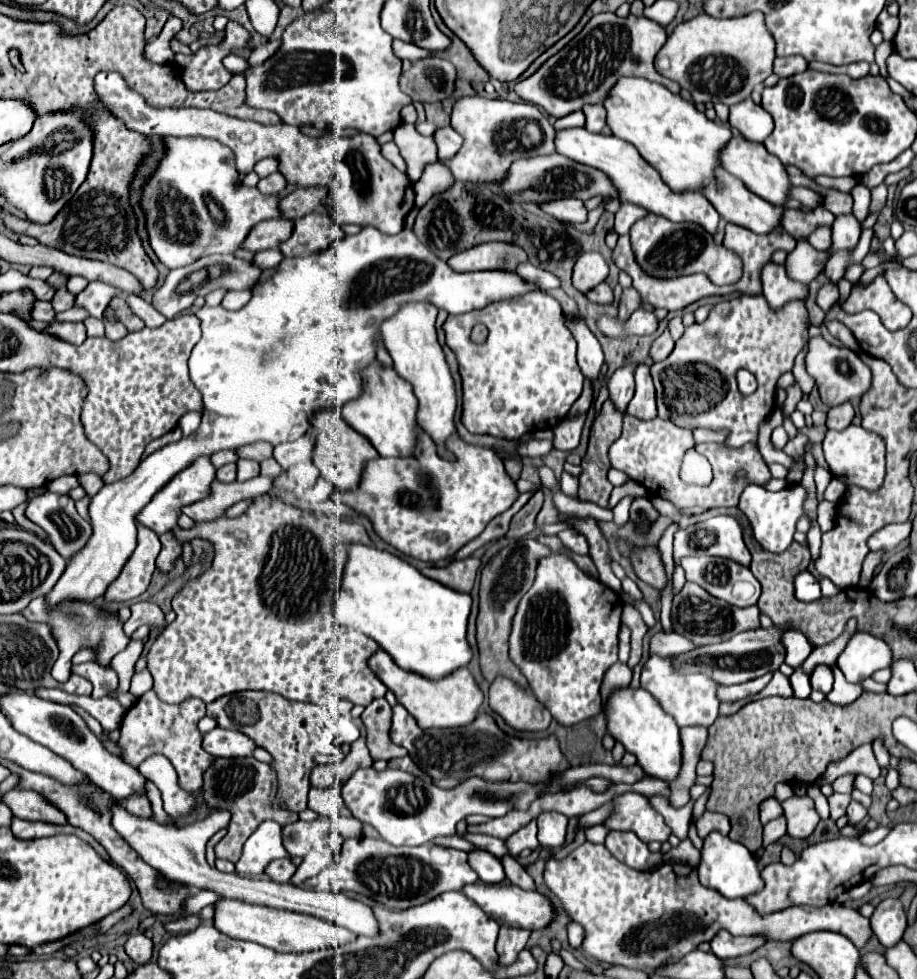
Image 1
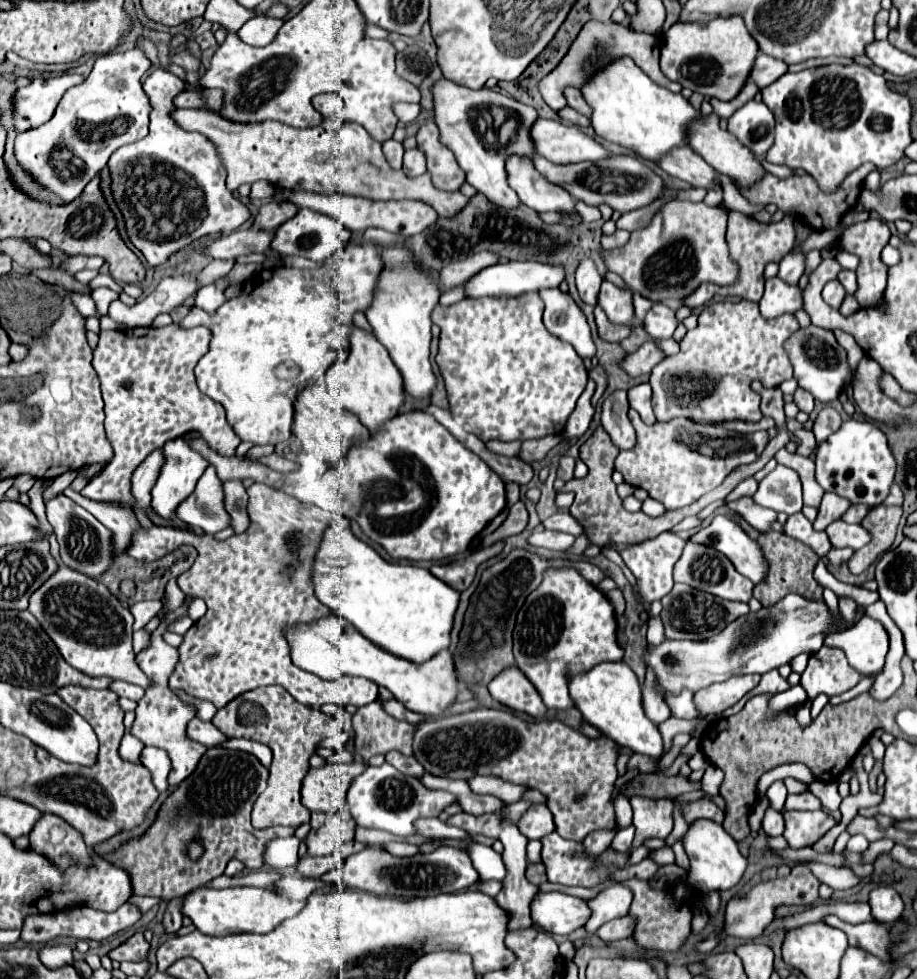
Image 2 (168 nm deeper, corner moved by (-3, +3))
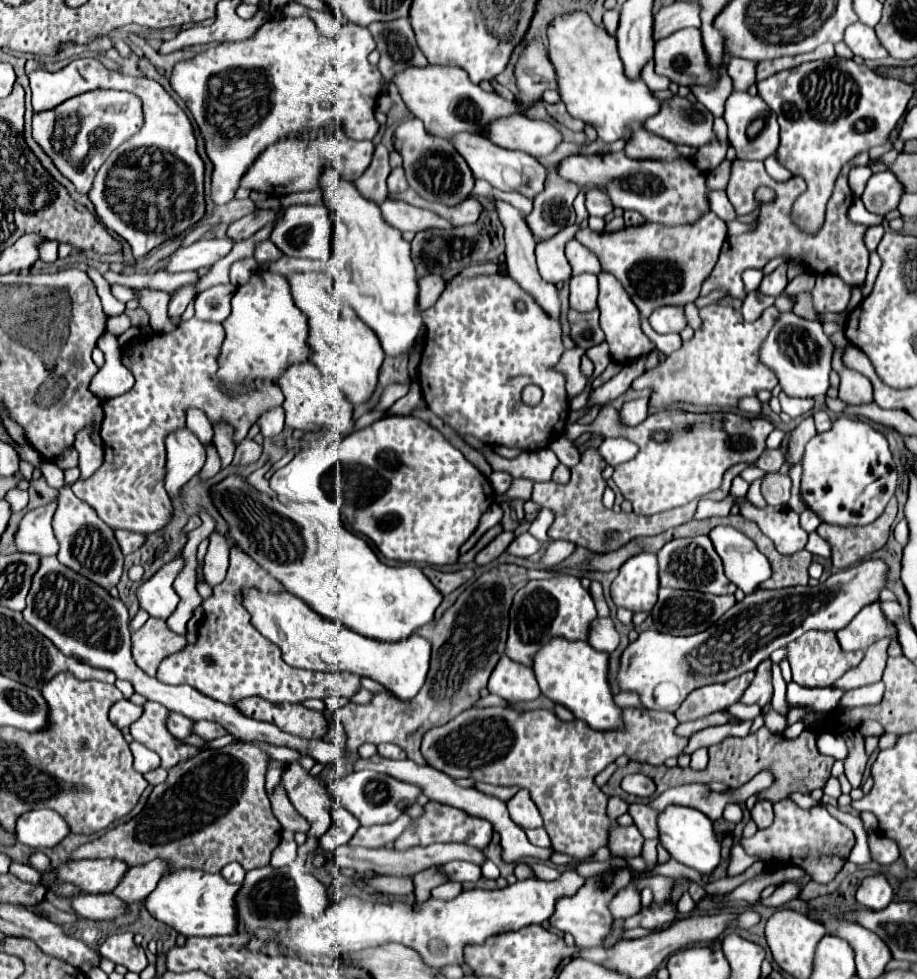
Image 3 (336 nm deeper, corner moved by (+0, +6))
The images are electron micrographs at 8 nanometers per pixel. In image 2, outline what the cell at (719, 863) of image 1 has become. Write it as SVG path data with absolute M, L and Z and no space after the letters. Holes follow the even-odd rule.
M697 819L689 825L687 833L683 835L683 847L691 861L691 871L687 875L687 883L693 889L699 889L703 893L709 891L725 891L739 883L743 877L743 871L747 867L747 859L739 853L735 839L715 821L709 819Z

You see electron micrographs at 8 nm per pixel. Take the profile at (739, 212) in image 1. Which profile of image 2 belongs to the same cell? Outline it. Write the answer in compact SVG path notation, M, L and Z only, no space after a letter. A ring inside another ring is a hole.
M681 145L677 149L671 149L663 159L657 161L657 165L671 177L679 177L693 187L705 187L713 189L717 185L715 169L703 161L691 147Z

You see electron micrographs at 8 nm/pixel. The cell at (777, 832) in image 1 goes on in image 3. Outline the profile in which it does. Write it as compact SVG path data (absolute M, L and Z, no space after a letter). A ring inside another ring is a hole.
M760 800L752 810L752 820L758 828L768 828L774 822L773 803L770 800Z

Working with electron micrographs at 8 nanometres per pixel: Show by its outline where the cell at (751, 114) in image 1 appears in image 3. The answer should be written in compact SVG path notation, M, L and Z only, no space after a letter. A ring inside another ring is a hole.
M732 92L726 100L724 120L728 124L728 142L736 148L736 156L740 160L766 160L778 150L780 128L776 114L772 114L760 96L750 96L748 92Z

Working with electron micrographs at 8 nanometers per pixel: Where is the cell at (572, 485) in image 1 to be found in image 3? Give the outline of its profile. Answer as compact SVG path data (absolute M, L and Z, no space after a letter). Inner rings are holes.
M542 508L540 510L540 514L536 516L536 520L532 522L532 526L530 526L530 534L534 536L534 538L538 538L538 540L542 540L542 542L548 542L548 528L552 526L552 522L554 522L554 514L548 510L548 508Z

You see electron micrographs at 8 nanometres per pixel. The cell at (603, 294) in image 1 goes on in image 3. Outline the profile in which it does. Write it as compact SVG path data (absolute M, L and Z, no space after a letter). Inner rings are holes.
M608 272L598 274L600 284L600 296L598 296L598 308L600 308L600 328L606 334L606 342L610 344L610 354L616 362L632 362L648 352L654 350L654 344L648 340L648 336L640 328L640 312L636 310L634 302L630 300L628 292L620 284L620 280Z

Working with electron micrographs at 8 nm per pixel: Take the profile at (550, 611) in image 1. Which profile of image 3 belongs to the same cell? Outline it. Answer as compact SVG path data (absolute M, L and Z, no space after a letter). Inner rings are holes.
M560 574L550 580L530 580L516 592L510 610L510 630L506 642L506 656L524 666L532 666L536 652L552 638L568 638L588 642L590 626L596 620L596 606L590 592L580 584L576 576Z

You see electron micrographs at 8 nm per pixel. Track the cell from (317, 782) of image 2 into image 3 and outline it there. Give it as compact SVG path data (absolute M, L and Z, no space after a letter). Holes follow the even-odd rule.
M298 762L284 766L282 770L284 790L294 808L310 822L310 836L320 838L330 826L330 806L334 804L328 794L328 784L320 776L312 776Z

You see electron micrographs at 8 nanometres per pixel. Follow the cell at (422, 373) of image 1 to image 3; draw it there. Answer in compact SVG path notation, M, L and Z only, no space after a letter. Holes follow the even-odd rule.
M328 168L320 178L326 206L332 210L332 222L334 222L334 242L332 242L332 276L334 286L340 302L348 304L358 318L374 330L374 334L380 338L380 344L384 352L392 358L400 358L408 354L408 350L414 346L418 332L422 328L422 316L418 308L418 274L416 266L410 256L410 244L402 238L400 230L388 226L380 214L378 204L366 200L352 182L340 178L340 172L334 168Z

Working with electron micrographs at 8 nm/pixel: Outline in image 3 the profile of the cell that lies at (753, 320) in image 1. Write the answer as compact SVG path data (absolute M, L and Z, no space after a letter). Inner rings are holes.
M710 304L700 310L702 326L694 332L690 340L682 344L682 348L664 360L658 362L656 368L644 372L640 378L632 382L634 388L652 388L650 406L660 410L668 408L674 402L688 402L694 406L722 406L722 408L738 408L738 402L746 396L756 396L762 390L774 390L776 374L760 362L760 346L768 336L768 330L780 318L776 306L764 310L764 314L748 322L734 310L724 304Z

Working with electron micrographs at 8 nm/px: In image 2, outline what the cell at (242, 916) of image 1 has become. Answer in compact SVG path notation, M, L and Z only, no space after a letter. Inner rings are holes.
M197 887L183 897L181 915L189 917L193 925L205 935L233 935L233 933L269 933L283 919L295 915L303 903L293 903L285 897L271 893L269 889L259 887L227 887L227 889L209 889Z

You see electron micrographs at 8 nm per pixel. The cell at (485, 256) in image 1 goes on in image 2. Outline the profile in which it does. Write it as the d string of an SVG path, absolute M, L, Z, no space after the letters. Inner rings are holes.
M477 253L475 257L467 257L467 261L455 261L451 265L445 265L439 271L439 283L443 285L445 291L451 289L451 287L463 285L463 281L473 277L481 269L495 265L497 261L499 261L499 257L493 255L493 253Z

